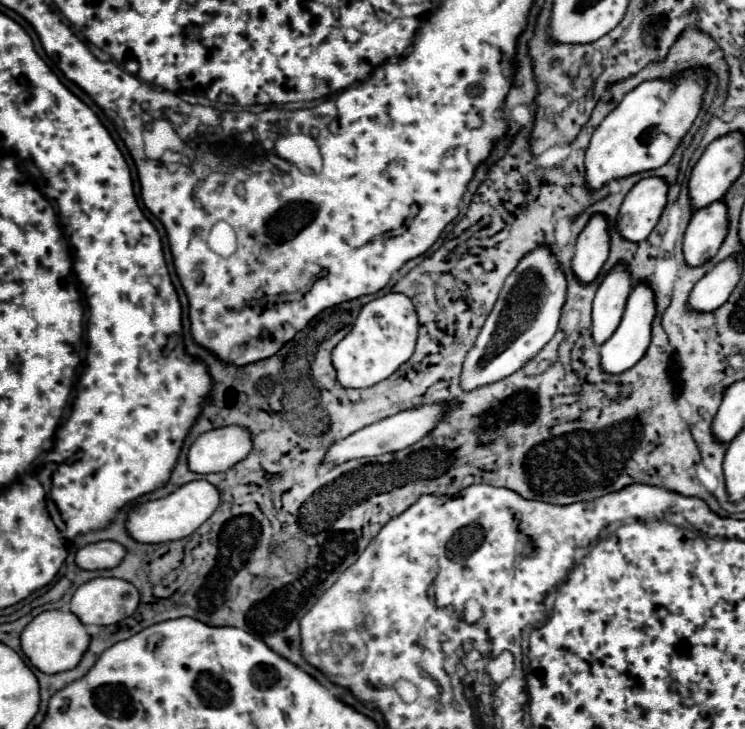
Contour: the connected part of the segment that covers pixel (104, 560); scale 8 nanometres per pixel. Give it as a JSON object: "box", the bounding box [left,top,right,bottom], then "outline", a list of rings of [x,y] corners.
{"box":[76,541,126,569],"outline":[[[100,541],[86,545],[76,553],[76,563],[82,569],[112,569],[118,567],[126,557],[126,547],[116,541]]]}

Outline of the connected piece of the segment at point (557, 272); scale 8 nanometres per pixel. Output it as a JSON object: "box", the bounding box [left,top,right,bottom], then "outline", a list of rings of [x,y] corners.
{"box":[462,245,566,391],"outline":[[[548,245],[536,247],[520,259],[516,269],[508,275],[500,297],[486,319],[474,349],[466,355],[462,371],[462,387],[466,391],[500,381],[518,371],[530,361],[556,333],[562,307],[566,303],[566,275],[556,263]]]}

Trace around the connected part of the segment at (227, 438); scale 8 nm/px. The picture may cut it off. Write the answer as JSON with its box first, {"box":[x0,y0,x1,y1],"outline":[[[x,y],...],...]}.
{"box":[188,425,252,473],"outline":[[[228,425],[200,435],[188,453],[188,467],[194,473],[220,473],[252,453],[252,435],[244,427]]]}

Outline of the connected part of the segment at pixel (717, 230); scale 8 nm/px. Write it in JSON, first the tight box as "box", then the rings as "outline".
{"box":[684,201,728,265],"outline":[[[724,201],[710,203],[700,211],[694,211],[694,217],[684,233],[684,257],[688,265],[702,265],[716,255],[724,235],[728,233],[728,207]]]}

